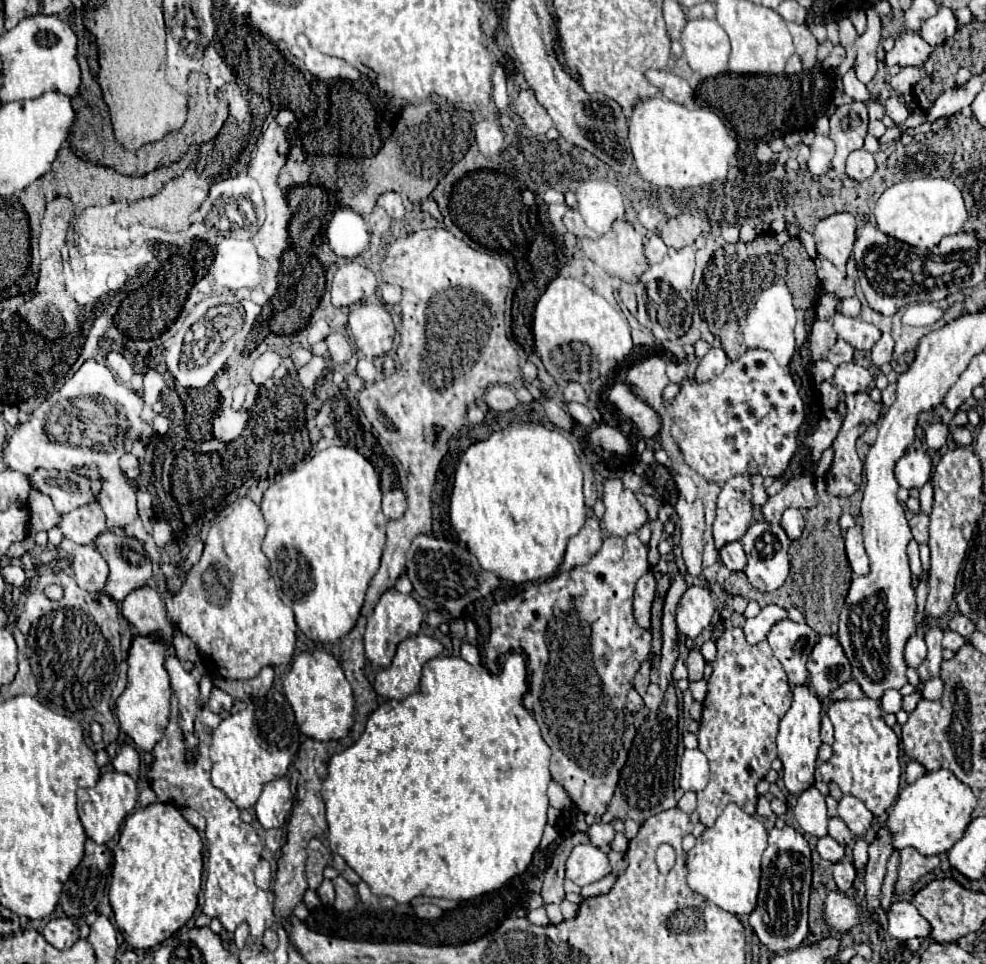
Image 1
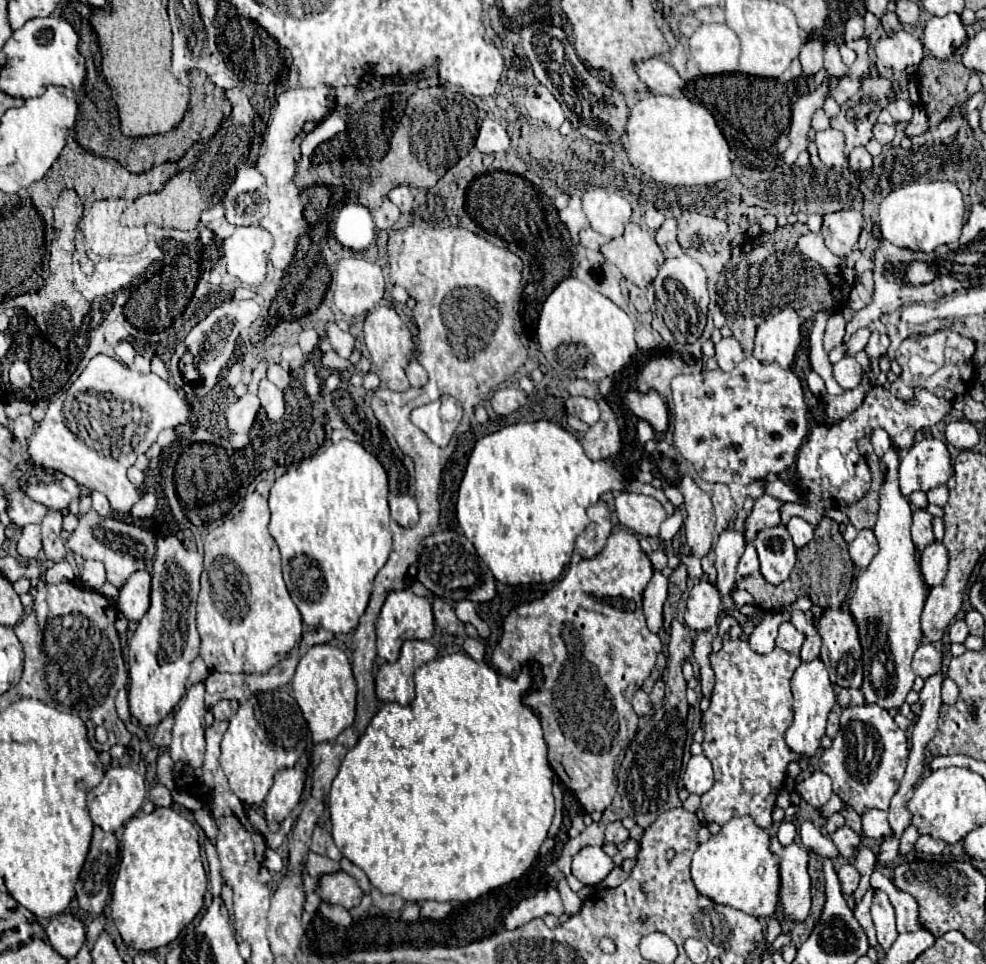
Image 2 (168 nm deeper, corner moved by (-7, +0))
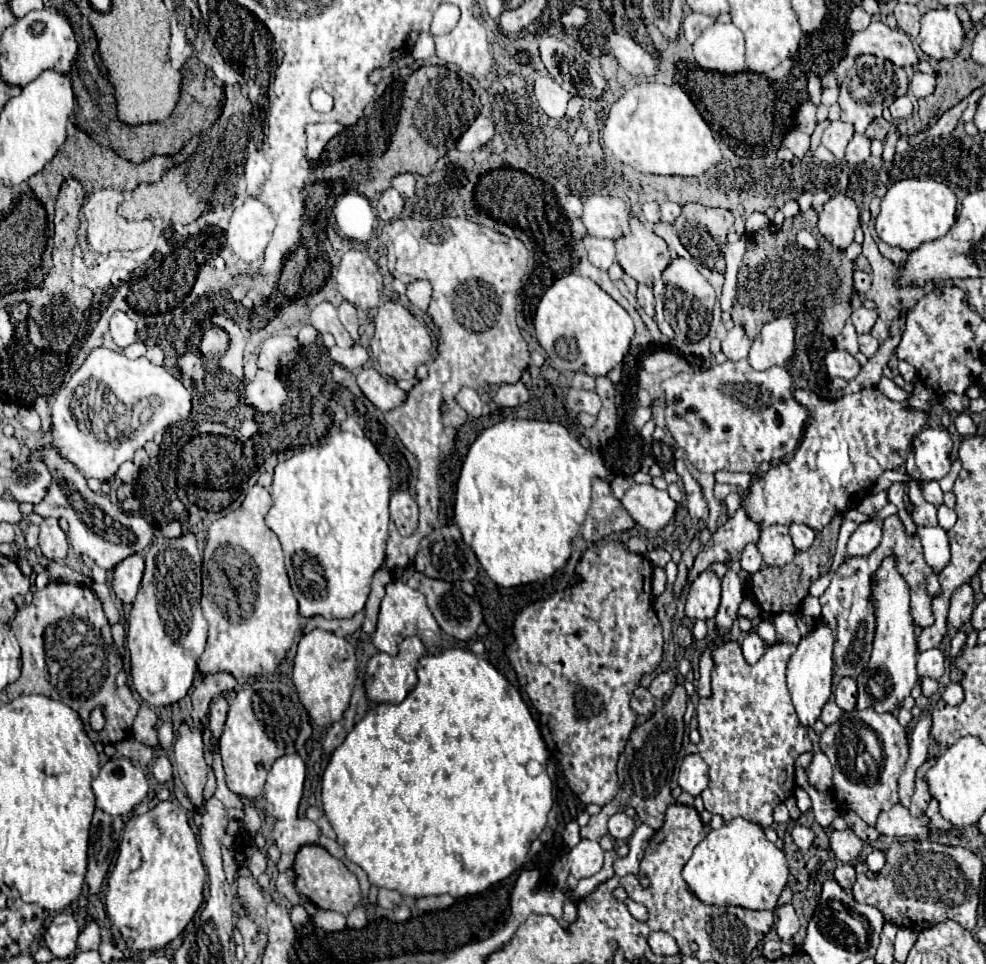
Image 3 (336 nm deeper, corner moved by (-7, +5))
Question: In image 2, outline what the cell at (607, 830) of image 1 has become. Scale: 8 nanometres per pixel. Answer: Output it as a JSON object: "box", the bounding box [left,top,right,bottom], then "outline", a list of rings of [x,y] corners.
{"box":[605,821,629,845],"outline":[[[615,821],[615,823],[607,825],[607,829],[605,829],[605,843],[619,845],[619,843],[625,843],[627,839],[629,839],[629,831],[621,825],[621,821]]]}

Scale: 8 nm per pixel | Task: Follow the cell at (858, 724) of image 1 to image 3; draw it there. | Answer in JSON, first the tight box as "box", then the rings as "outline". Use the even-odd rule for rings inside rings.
{"box":[821,708,909,826],"outline":[[[871,708],[843,712],[837,726],[833,728],[831,724],[821,734],[821,750],[833,764],[833,798],[839,808],[853,810],[863,822],[875,826],[877,816],[899,802],[897,782],[909,756],[909,740],[893,714],[877,714]],[[867,734],[873,734],[873,740],[881,742],[881,756],[869,752]],[[869,756],[875,764],[869,764]]]}

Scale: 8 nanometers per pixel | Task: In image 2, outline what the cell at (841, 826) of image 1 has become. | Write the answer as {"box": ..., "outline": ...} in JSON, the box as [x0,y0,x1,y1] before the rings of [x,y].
{"box":[831,825,861,859],"outline":[[[847,825],[839,827],[839,829],[831,835],[831,839],[833,839],[833,843],[835,843],[837,849],[839,849],[839,853],[841,853],[845,859],[851,859],[851,857],[857,853],[859,845],[861,845],[861,837],[859,837],[851,827],[847,827]]]}

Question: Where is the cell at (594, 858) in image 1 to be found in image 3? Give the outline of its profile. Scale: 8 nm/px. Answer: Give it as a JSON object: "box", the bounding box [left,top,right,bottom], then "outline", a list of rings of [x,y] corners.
{"box":[569,840,605,880],"outline":[[[581,840],[569,852],[569,868],[571,868],[571,874],[577,880],[597,874],[601,870],[601,866],[603,866],[603,856],[605,856],[605,852],[601,850],[599,842]]]}

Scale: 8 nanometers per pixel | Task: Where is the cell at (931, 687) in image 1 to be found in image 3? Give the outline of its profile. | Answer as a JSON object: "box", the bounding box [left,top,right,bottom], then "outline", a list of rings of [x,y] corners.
{"box":[943,684,963,706],"outline":[[[949,684],[943,692],[943,700],[949,704],[949,706],[957,706],[963,702],[963,688],[961,684]]]}

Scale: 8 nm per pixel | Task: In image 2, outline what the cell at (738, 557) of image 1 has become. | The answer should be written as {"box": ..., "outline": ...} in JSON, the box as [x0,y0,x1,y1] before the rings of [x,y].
{"box":[737,541,759,577],"outline":[[[749,541],[749,543],[747,543],[747,547],[745,547],[743,557],[739,559],[737,573],[739,573],[741,577],[745,577],[745,575],[751,575],[751,573],[755,573],[755,571],[759,571],[759,559],[757,559],[755,545]]]}

